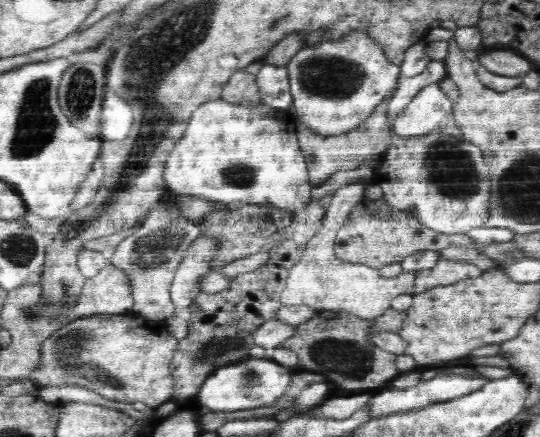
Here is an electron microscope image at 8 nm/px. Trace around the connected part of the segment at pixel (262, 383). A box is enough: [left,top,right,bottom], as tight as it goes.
[199,356,291,412]

